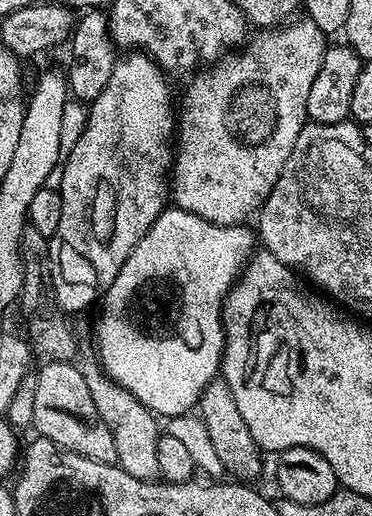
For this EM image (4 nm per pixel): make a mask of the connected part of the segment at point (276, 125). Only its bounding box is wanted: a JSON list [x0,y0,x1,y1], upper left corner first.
[170,16,329,226]

